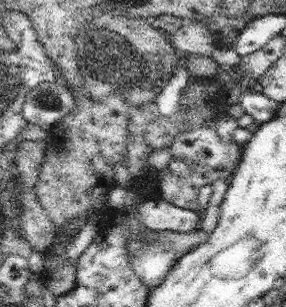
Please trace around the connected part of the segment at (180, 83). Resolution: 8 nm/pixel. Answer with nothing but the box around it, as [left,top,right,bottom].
[156,62,191,117]

